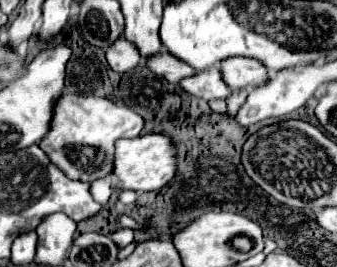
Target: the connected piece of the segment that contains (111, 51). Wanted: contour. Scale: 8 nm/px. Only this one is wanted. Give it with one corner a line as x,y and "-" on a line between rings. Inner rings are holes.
119,37
119,41
113,41
107,49
107,63
113,71
125,73
141,63
139,49
135,49
135,45
131,45
125,37

